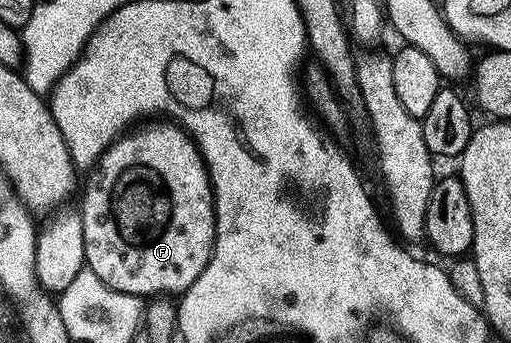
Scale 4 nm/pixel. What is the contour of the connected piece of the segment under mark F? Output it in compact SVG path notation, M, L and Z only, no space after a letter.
M153 120L138 125L101 153L95 172L88 178L89 183L79 205L88 270L103 284L121 293L180 296L189 290L191 284L199 280L203 268L207 268L217 235L209 169L205 167L192 138L169 120Z

